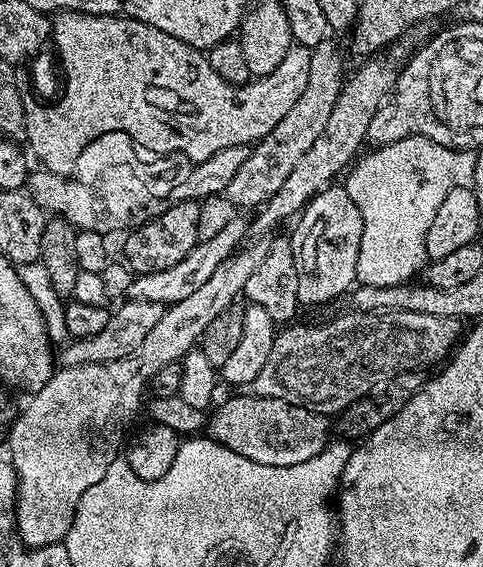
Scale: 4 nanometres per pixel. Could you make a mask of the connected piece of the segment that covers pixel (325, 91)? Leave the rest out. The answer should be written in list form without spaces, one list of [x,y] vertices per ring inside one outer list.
[[[333,39],[320,41],[312,46],[309,55],[309,74],[307,75],[307,88],[303,95],[299,95],[295,107],[279,119],[279,123],[269,132],[268,137],[256,142],[250,148],[247,161],[243,163],[239,171],[232,176],[231,183],[227,184],[223,196],[234,207],[259,207],[283,187],[287,175],[291,175],[295,163],[299,163],[304,153],[323,135],[323,127],[327,127],[327,119],[331,119],[331,111],[335,111],[337,100],[341,94],[341,86],[345,84],[345,61],[341,58],[341,49],[333,42]]]

